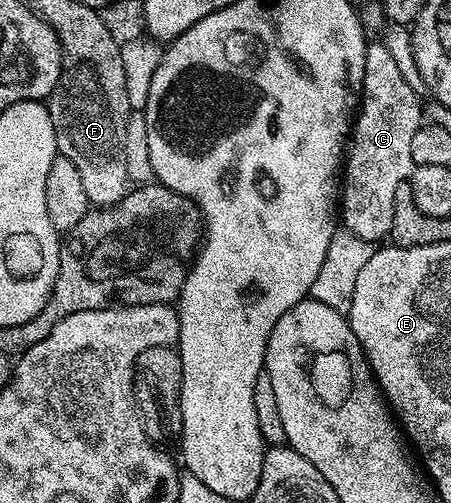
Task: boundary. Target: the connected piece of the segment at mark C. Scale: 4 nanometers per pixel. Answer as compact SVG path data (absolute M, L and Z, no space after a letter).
M370 43L365 50L363 86L351 124L351 139L343 160L343 183L339 188L339 220L345 223L344 231L370 242L381 242L388 237L395 214L395 190L410 179L409 171L414 171L411 141L422 123L423 104L421 108L392 50L385 44Z

